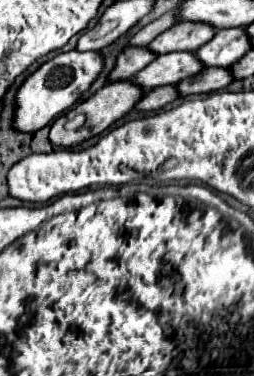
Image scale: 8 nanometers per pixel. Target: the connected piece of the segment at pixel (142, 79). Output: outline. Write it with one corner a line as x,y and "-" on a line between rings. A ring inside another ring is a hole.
173,52
167,56
157,56
147,68
133,76
133,84
139,86
143,92
149,92
159,86
177,84
179,80
193,76
199,72
199,62
191,52

